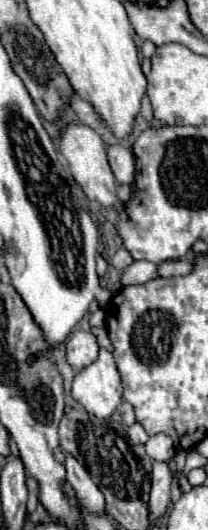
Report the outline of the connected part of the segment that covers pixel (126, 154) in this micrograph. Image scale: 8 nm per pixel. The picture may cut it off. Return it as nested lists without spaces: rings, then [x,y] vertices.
[[[112,145],[108,147],[108,161],[112,167],[112,173],[118,183],[132,183],[136,177],[134,171],[134,153],[128,147]]]

